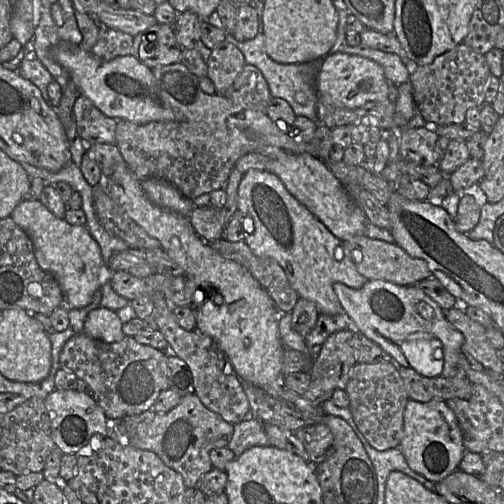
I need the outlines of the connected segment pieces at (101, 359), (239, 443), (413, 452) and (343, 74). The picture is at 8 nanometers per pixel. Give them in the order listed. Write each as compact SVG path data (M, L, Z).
M85 333L74 335L61 350L60 365L89 385L92 397L110 420L151 411L160 392L169 388L166 353L138 343L133 336L125 336L119 342L105 343Z
M253 417L235 424L233 436L227 447L238 457L254 446L271 446L265 433L264 423Z
M408 399L403 414L403 437L399 445L408 466L431 482L438 483L458 470L465 447L454 412L446 402L418 402Z
M340 52L323 57L316 79L316 91L320 100L331 106L349 109L359 108L368 102L389 100L390 86L378 63L362 56Z

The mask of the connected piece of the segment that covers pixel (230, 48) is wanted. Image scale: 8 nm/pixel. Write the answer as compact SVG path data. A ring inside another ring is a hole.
M224 40L211 50L207 64L207 76L213 82L216 93L224 95L242 72L246 62L240 50Z

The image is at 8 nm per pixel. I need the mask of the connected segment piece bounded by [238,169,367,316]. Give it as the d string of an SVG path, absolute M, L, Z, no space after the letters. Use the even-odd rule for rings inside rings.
M251 169L243 174L238 187L238 211L254 222L254 231L244 239L247 246L255 255L277 261L293 289L313 302L319 313L331 316L344 313L333 290L334 283L360 289L367 282L347 256L344 242L291 195L274 173Z

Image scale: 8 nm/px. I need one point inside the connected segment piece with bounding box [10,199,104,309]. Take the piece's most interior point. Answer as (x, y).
(69, 253)

